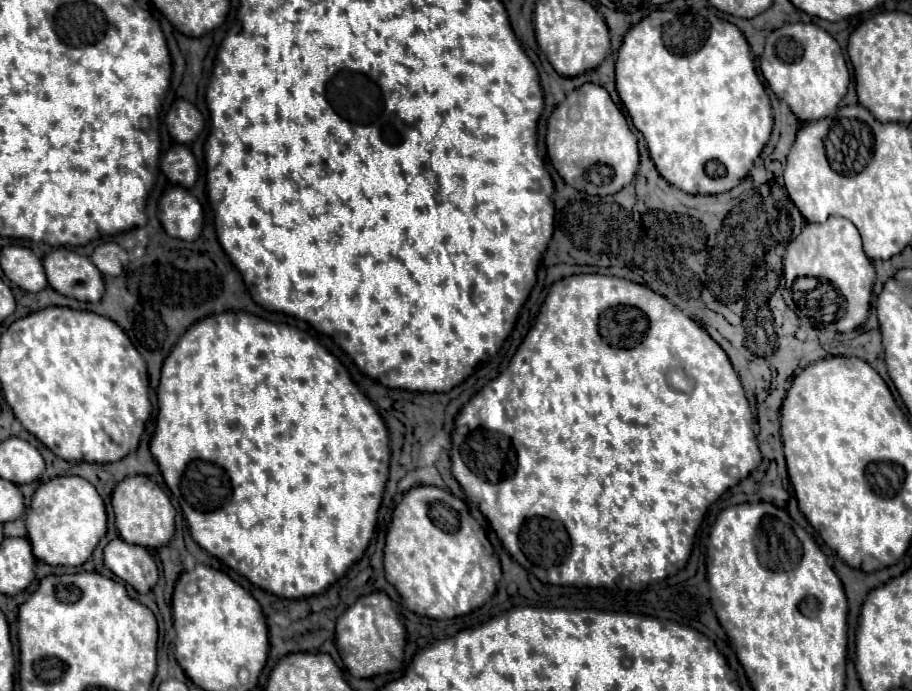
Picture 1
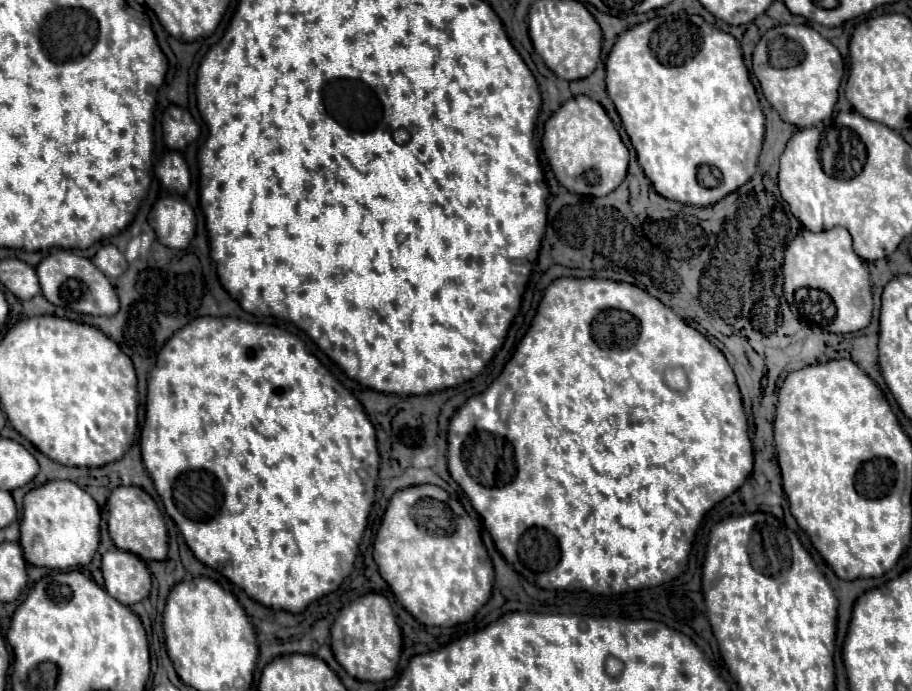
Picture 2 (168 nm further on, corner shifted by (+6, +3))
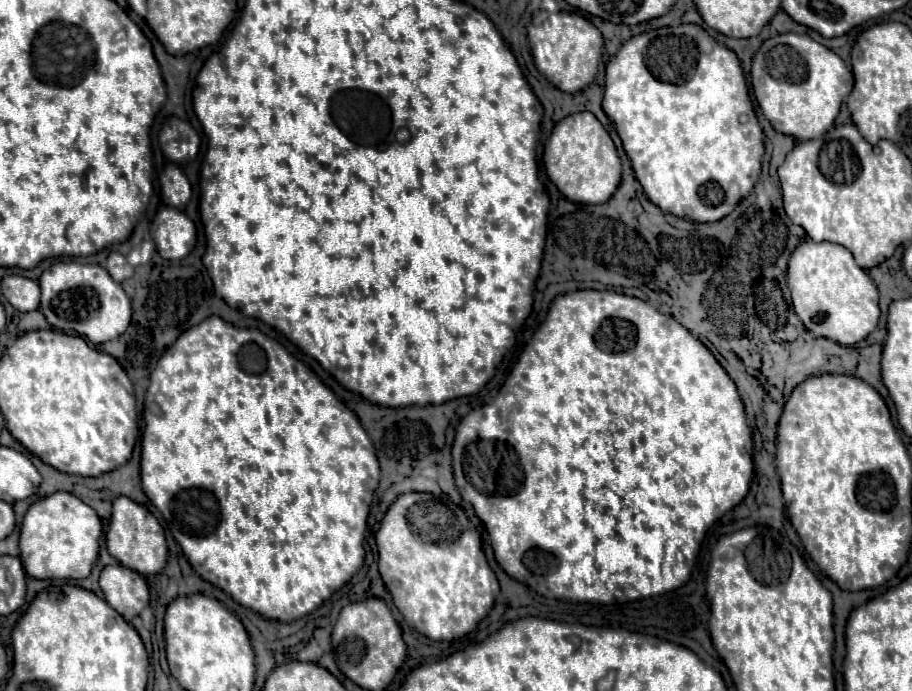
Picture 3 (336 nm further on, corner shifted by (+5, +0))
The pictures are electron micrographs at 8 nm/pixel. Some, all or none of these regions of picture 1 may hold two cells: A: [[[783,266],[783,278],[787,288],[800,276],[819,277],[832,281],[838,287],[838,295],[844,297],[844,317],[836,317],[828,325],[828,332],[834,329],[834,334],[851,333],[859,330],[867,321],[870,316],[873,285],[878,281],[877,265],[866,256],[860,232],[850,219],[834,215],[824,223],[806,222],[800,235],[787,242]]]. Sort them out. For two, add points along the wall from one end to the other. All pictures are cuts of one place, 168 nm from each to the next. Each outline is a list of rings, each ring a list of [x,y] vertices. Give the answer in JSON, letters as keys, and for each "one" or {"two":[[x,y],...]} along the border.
{"A":"one"}

